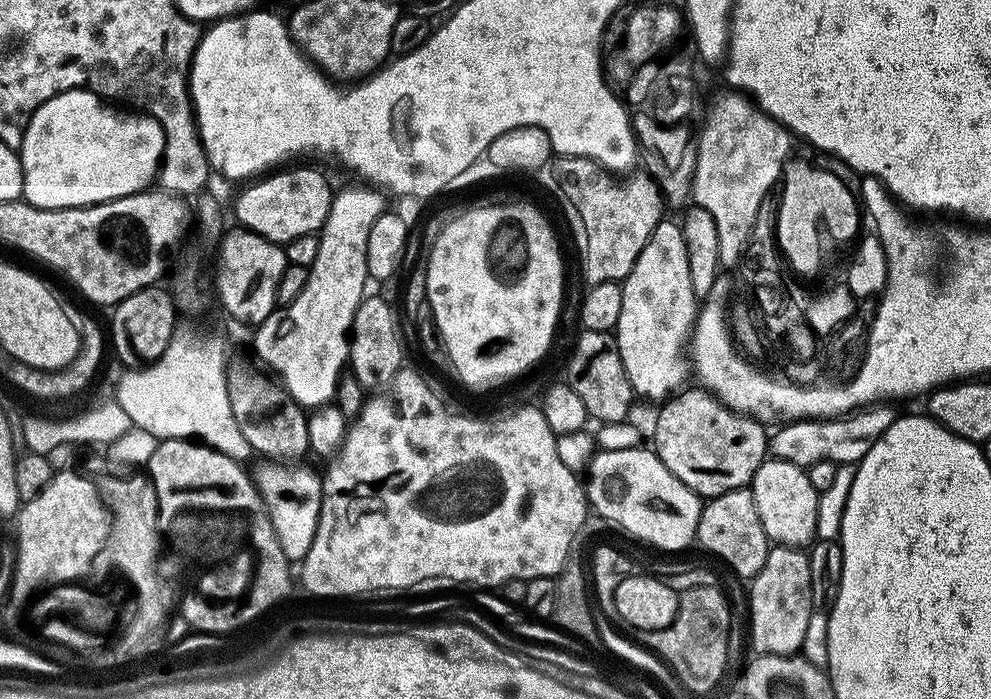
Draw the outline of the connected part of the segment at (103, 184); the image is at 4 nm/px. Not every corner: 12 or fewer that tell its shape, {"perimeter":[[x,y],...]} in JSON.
{"perimeter":[[82,88],[28,117],[36,208],[86,208],[157,179],[164,131]]}

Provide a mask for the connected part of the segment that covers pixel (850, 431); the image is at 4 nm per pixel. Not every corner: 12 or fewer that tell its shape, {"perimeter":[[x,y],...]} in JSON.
{"perimeter":[[872,406],[843,418],[785,423],[770,452],[807,470],[856,464],[890,427]]}

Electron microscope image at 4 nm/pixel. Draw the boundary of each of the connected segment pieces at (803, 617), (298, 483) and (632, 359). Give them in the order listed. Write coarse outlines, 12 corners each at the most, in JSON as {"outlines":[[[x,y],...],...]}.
{"outlines":[[[769,547],[751,577],[752,644],[804,647],[814,611],[808,552]],[[264,462],[254,487],[289,562],[320,517],[321,477]],[[661,219],[622,281],[614,329],[637,397],[680,376],[698,297],[680,224]]]}

